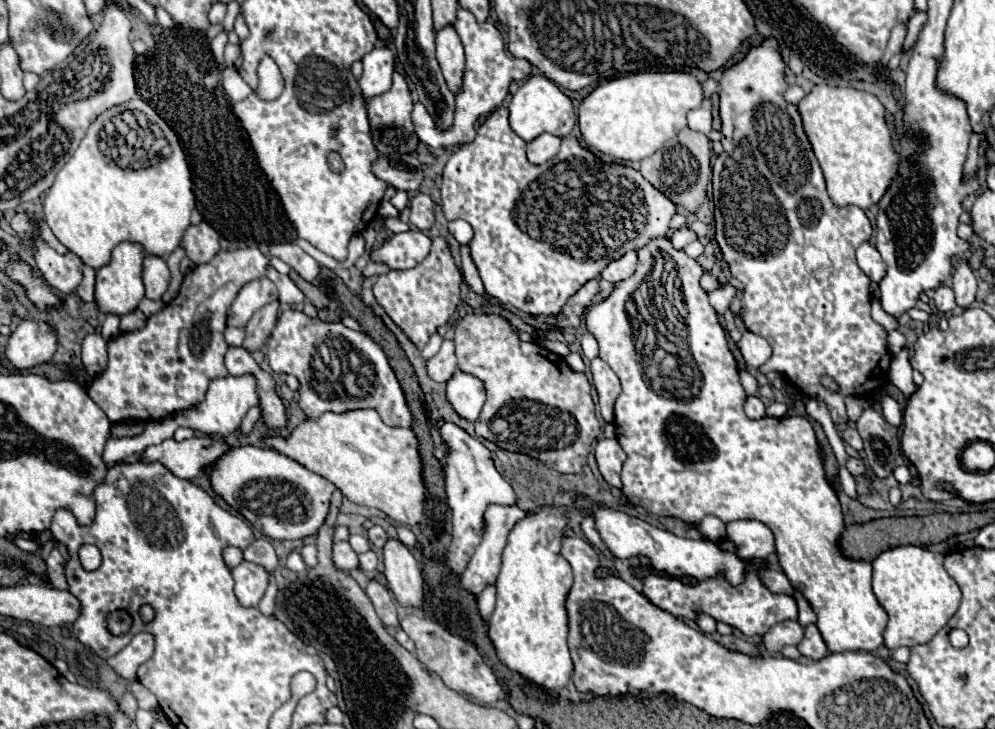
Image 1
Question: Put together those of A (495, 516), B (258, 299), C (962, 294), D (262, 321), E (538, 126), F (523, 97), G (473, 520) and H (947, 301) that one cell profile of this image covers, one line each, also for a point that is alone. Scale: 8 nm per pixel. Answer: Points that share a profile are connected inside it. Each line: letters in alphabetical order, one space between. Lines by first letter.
A
B
C
D
E F
G
H

